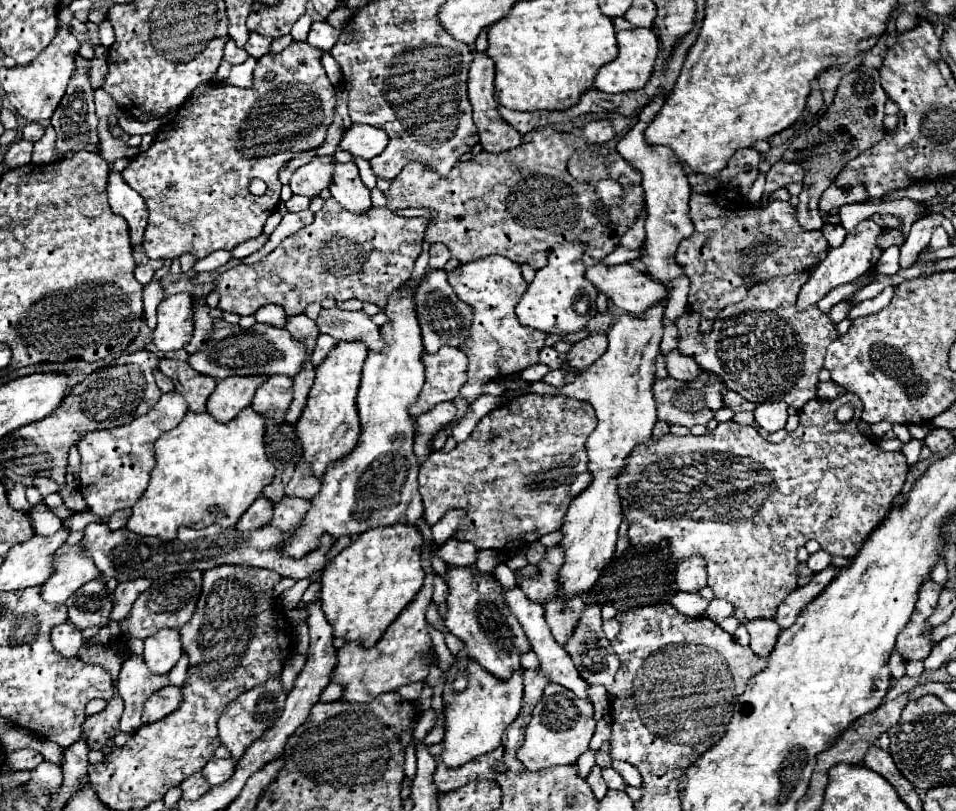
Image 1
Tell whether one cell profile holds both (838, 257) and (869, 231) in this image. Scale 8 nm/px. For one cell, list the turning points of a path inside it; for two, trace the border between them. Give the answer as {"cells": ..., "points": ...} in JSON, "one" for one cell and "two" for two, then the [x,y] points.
{"cells":"one","points":[[853,249]]}

